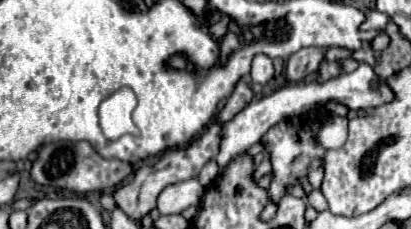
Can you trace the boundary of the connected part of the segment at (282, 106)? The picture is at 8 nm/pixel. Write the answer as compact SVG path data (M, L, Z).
M361 62L361 66L355 72L343 74L343 76L327 80L323 84L307 82L307 84L297 84L297 86L285 86L271 96L251 102L247 108L243 108L243 112L239 112L235 118L231 118L229 122L223 124L219 152L215 156L215 162L219 164L219 168L225 168L235 156L247 152L253 144L257 144L261 140L263 132L267 132L267 128L271 128L271 124L277 124L279 120L283 120L287 116L305 116L307 112L311 112L327 102L339 102L351 110L367 110L367 108L377 108L381 104L389 104L393 100L395 100L395 94L389 88L389 84L383 78L379 78L375 74L375 70L365 62Z

